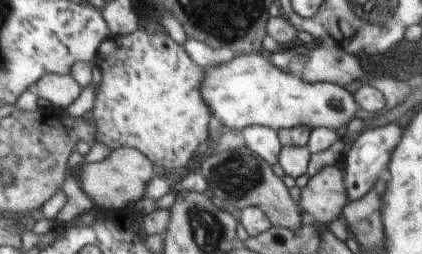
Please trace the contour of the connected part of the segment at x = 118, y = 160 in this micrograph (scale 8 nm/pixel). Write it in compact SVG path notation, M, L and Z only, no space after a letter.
M121 147L114 150L103 162L80 166L78 181L83 191L91 196L96 206L114 212L126 212L145 198L149 182L159 177L155 172L156 163L144 151L135 147Z

